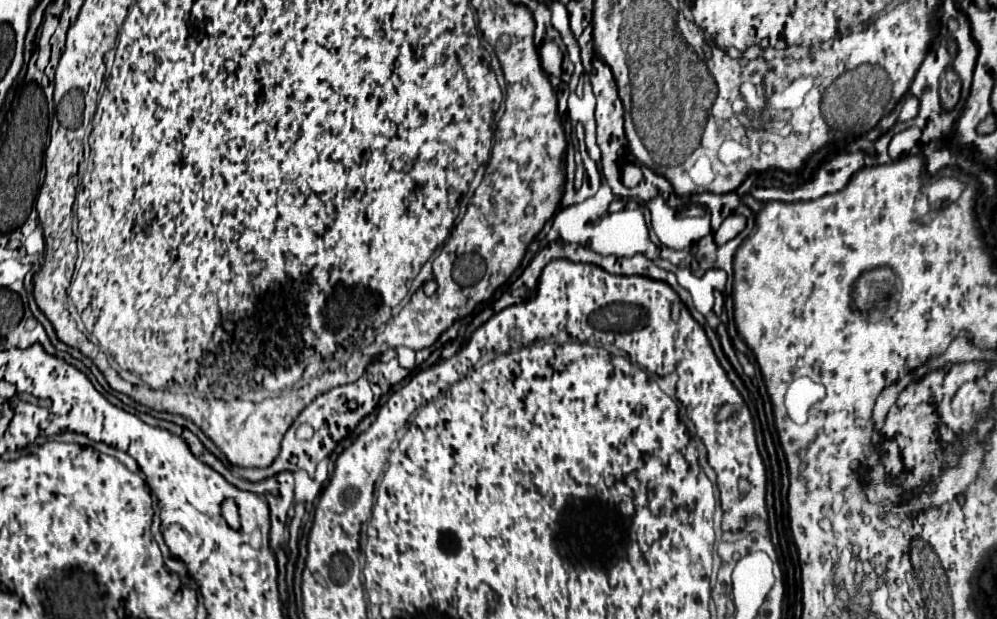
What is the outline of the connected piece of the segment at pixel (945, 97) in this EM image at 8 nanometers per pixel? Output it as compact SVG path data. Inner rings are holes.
M947 70L945 76L941 78L941 104L945 112L951 112L955 108L955 104L959 102L959 90L961 90L961 80L953 70Z

